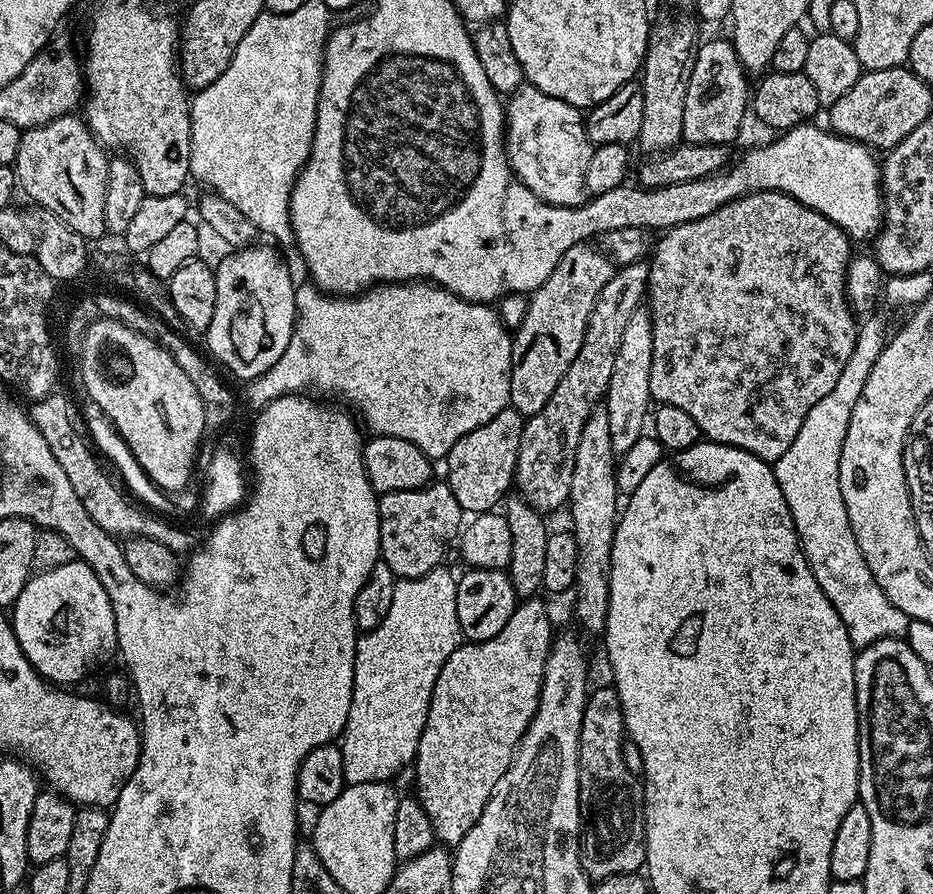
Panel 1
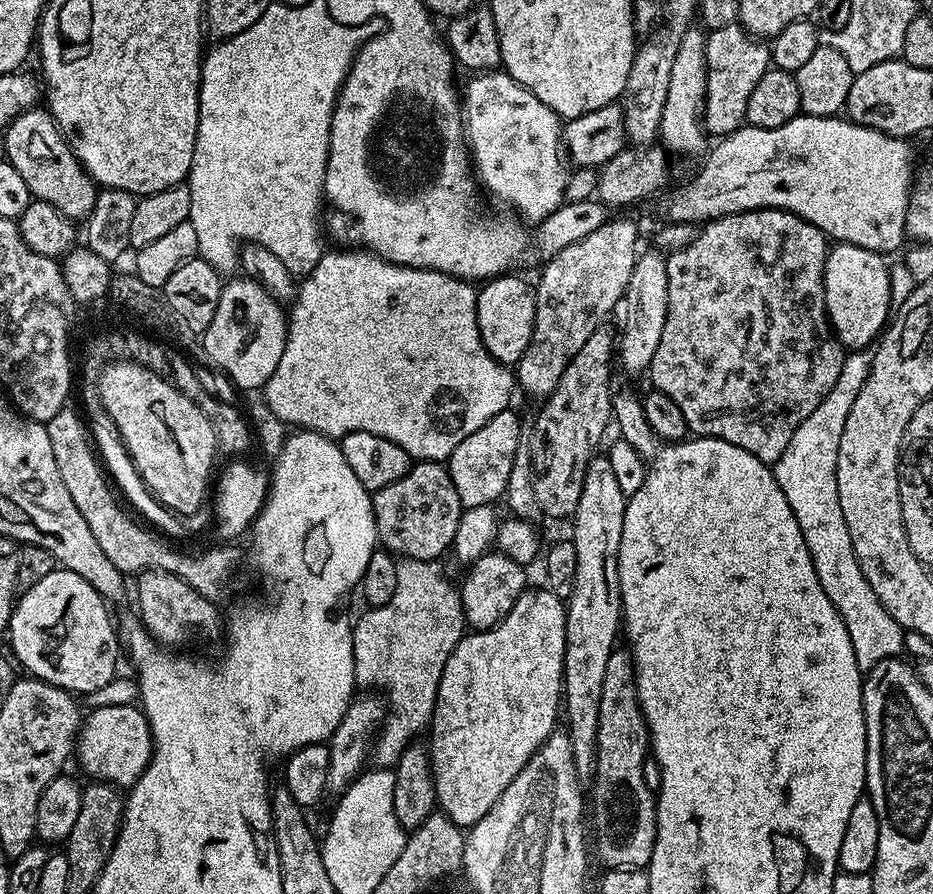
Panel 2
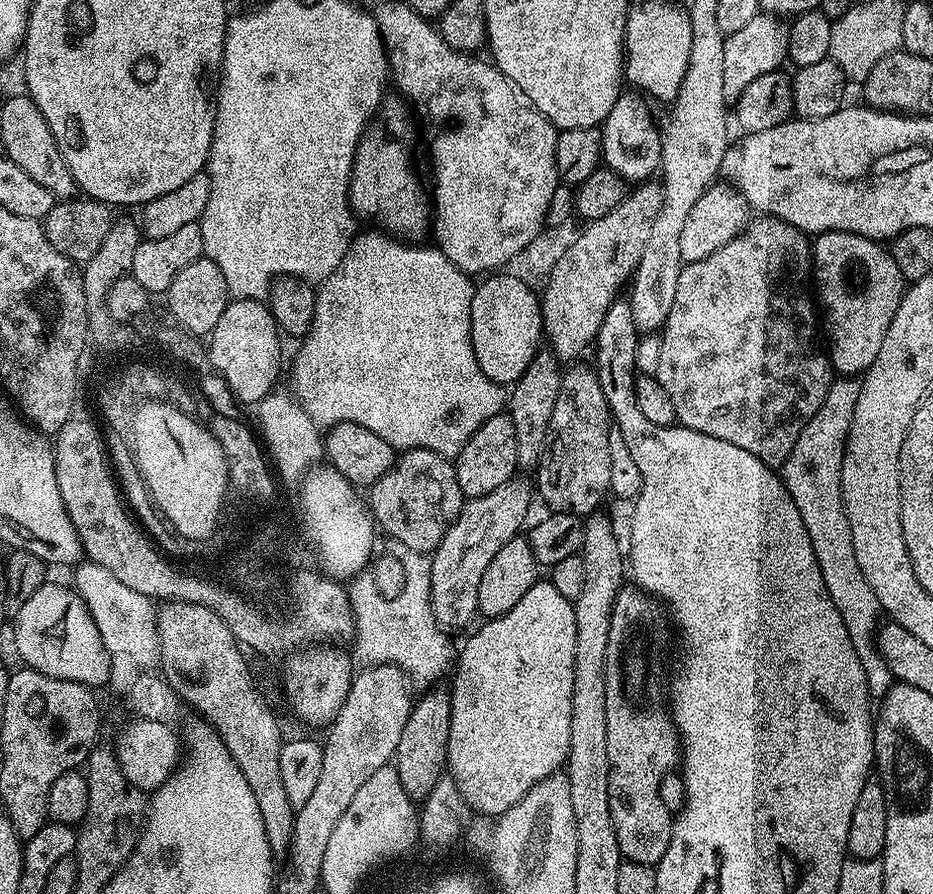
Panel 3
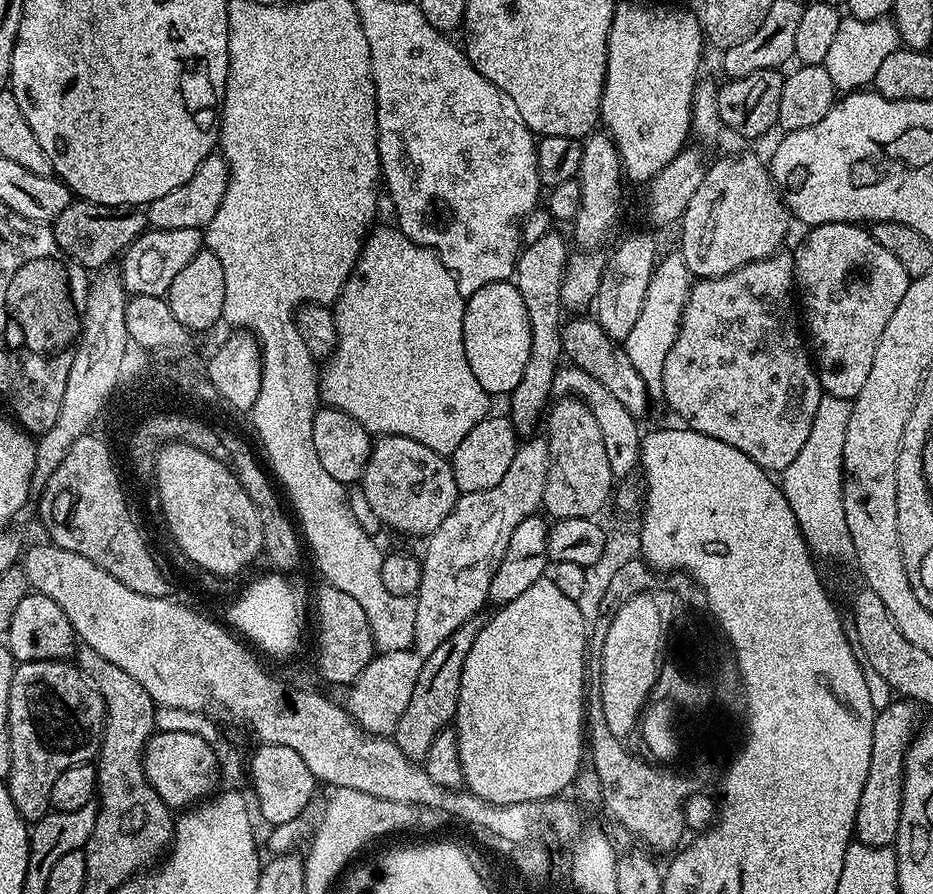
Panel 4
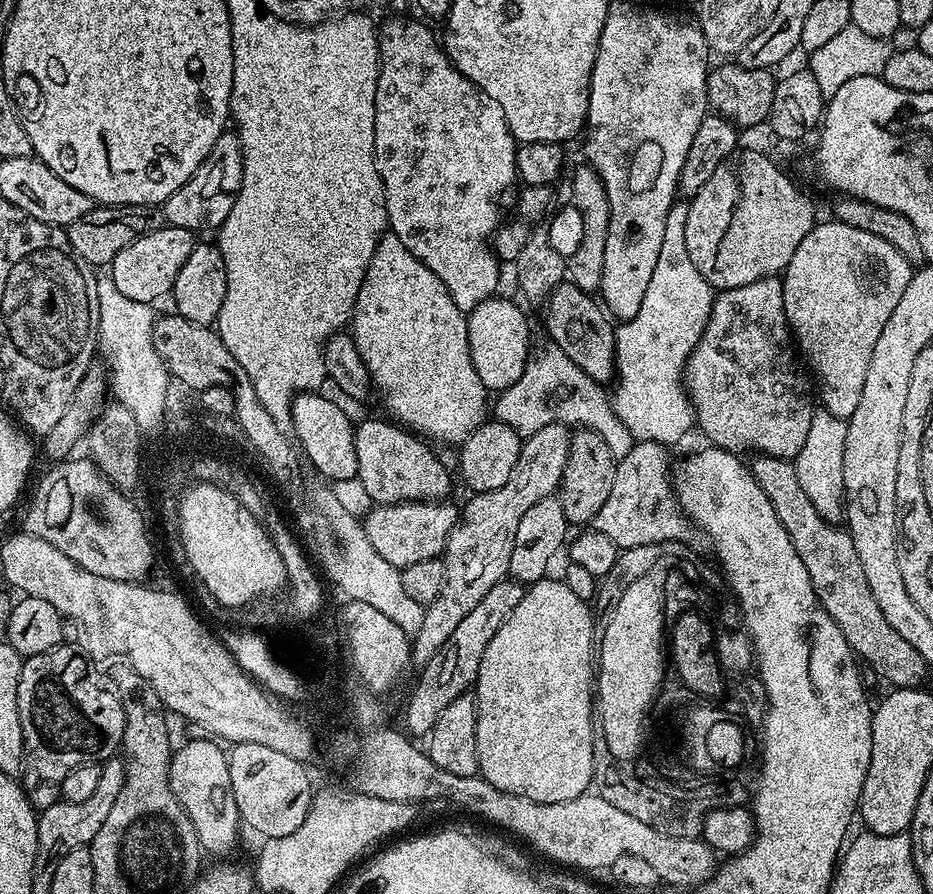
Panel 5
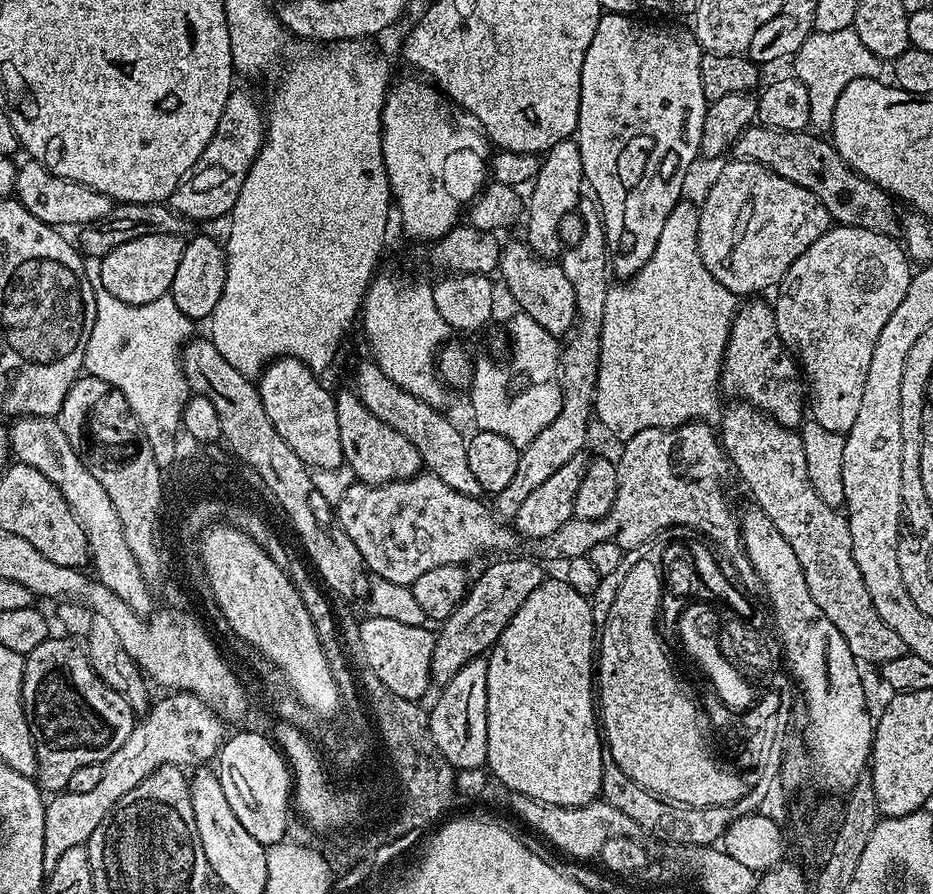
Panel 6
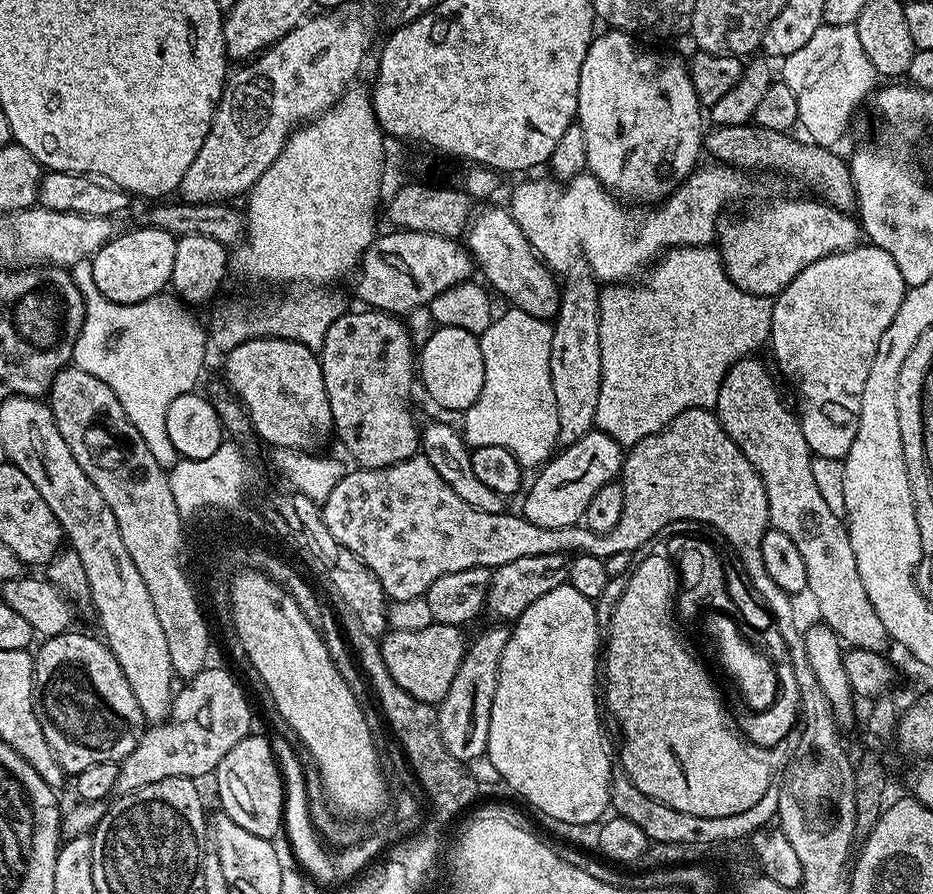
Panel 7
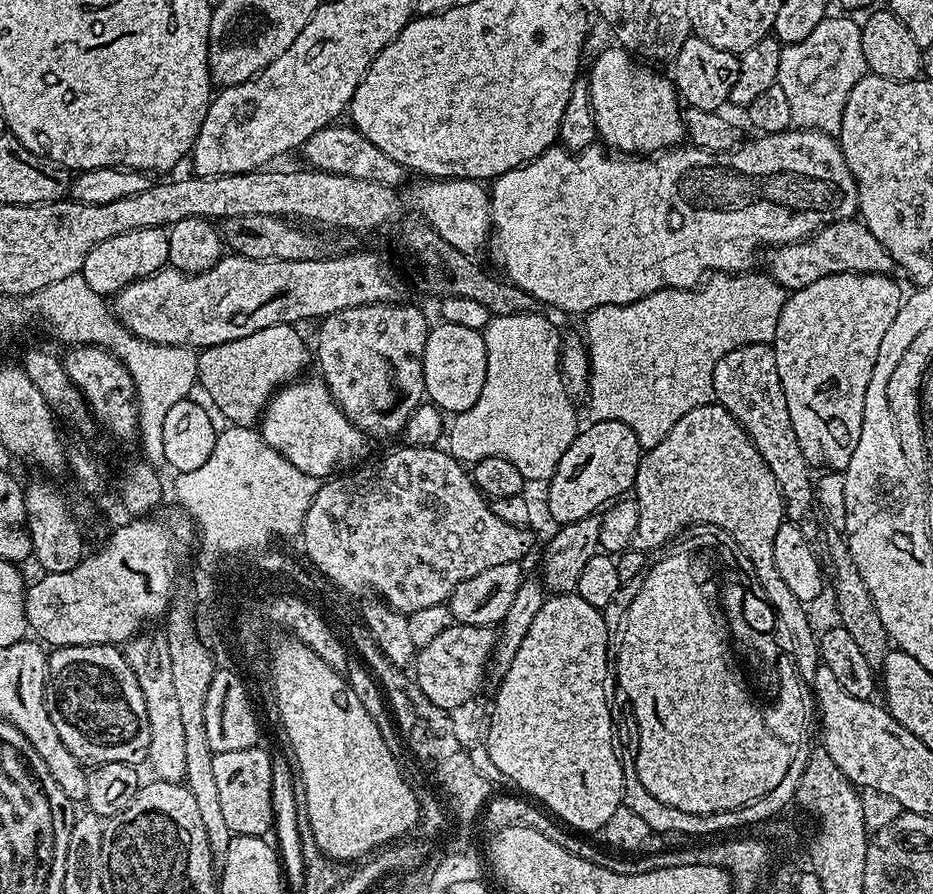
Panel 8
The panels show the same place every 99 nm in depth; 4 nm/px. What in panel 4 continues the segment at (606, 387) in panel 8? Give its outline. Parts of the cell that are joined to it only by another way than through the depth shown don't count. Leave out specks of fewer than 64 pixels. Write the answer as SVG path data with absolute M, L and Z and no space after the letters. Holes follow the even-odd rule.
M672 250L669 256L661 255L646 290L646 302L642 302L642 314L638 314L638 322L634 322L634 330L623 340L622 347L630 358L634 370L646 382L649 393L660 392L662 386L662 366L666 362L666 354L670 354L670 346L674 346L674 338L680 329L680 319L688 296L692 293L694 277L686 266L684 256L678 250Z

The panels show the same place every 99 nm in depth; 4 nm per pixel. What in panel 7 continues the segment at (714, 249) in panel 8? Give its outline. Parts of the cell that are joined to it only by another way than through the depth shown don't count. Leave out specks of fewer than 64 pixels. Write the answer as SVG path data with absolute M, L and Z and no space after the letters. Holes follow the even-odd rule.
M715 162L709 165L709 168L697 167L691 176L686 177L674 191L655 206L625 206L616 196L601 186L598 178L585 174L575 176L563 186L552 178L528 180L513 190L510 211L536 255L552 269L553 273L561 274L560 272L564 271L567 273L573 267L571 264L580 255L584 255L585 262L592 267L591 275L597 281L605 285L628 282L639 277L657 257L667 252L669 248L679 248L690 244L708 246L717 239L718 225L721 223L720 215L723 214L724 207L734 203L735 200L742 199L747 194L748 180L741 169L729 168Z

